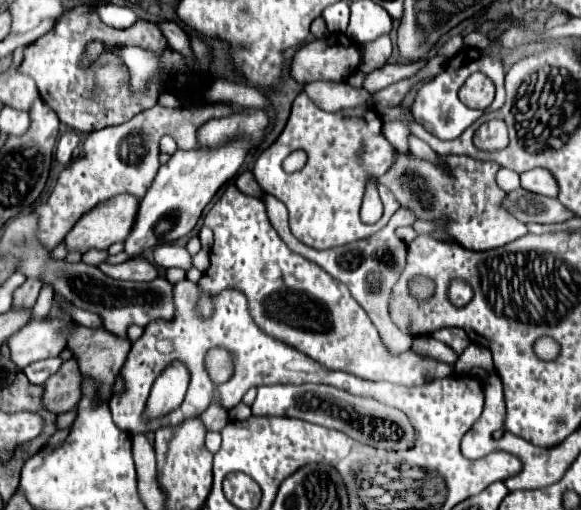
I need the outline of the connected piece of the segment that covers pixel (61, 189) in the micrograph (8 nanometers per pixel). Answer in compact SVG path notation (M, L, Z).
M155 105L139 115L135 119L115 125L115 127L105 127L99 131L93 131L87 135L83 147L85 155L71 161L59 175L57 185L47 199L47 203L39 205L35 211L39 215L39 241L47 245L47 249L55 249L57 243L71 231L71 227L91 211L95 205L121 195L121 193L131 193L137 197L143 197L153 183L157 169L159 169L159 139L163 135L171 135L177 141L183 139L183 143L189 143L189 149L197 149L197 127L203 125L205 121L213 117L227 117L235 113L229 105L209 105L201 107L195 111L189 109L165 109L161 105Z

